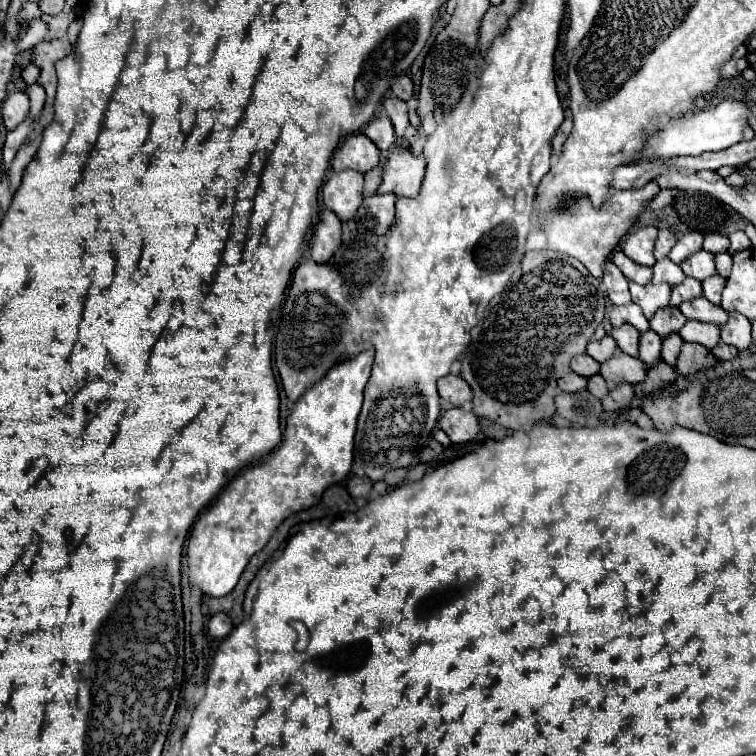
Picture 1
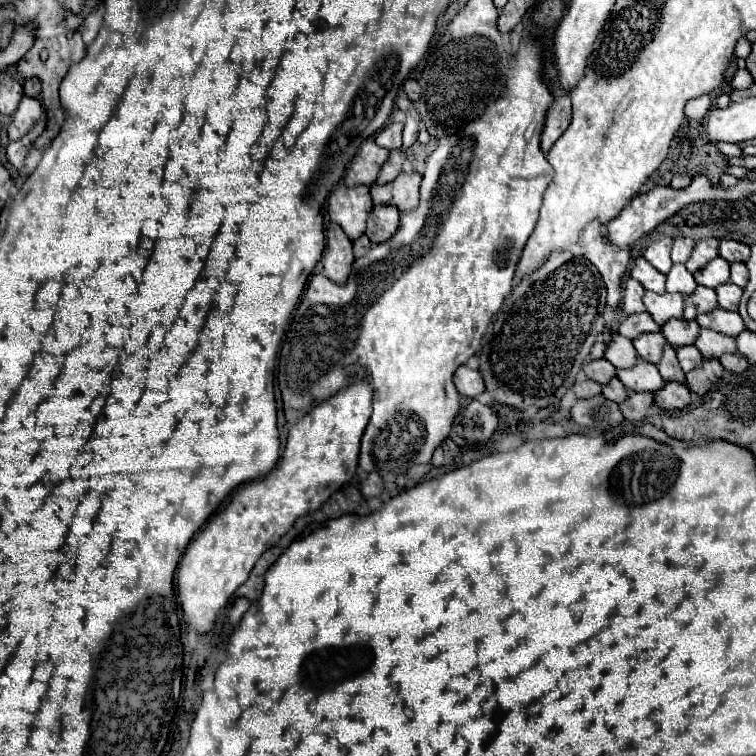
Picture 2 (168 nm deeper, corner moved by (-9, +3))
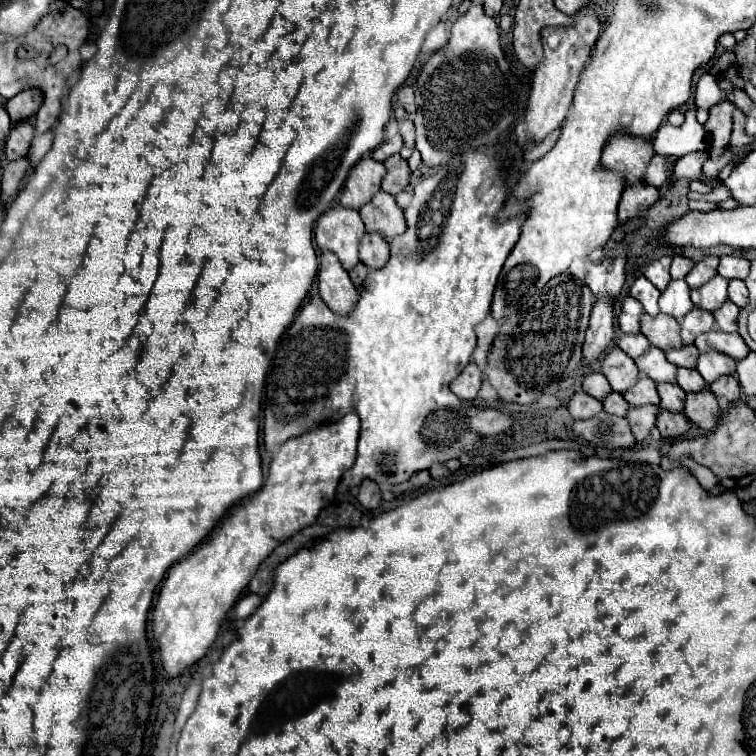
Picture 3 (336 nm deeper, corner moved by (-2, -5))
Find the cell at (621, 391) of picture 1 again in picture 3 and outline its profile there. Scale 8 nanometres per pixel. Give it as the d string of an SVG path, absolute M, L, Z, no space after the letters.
M646 405L646 407L638 407L638 409L632 407L632 409L628 411L626 419L628 419L630 429L632 429L632 433L636 435L636 441L638 441L638 443L642 443L642 441L650 435L650 431L654 429L658 413L660 413L660 409L654 407L654 405Z

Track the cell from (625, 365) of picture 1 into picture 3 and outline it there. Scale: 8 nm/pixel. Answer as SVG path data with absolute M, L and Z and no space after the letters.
M640 377L640 381L630 389L626 391L624 399L632 405L632 407L642 407L642 405L658 405L660 403L660 397L656 393L656 383L652 379L646 379Z

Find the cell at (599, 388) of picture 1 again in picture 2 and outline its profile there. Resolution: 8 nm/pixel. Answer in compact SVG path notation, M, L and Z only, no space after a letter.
M613 377L607 385L603 385L603 395L609 399L609 401L615 401L615 403L621 403L625 397L627 397L627 389L623 387L623 383Z

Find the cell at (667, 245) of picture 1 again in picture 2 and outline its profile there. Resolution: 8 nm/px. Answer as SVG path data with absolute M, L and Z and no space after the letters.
M687 237L673 239L673 249L671 249L673 263L685 263L685 259L689 259L689 255L693 251L693 245L695 245L695 241L687 239Z

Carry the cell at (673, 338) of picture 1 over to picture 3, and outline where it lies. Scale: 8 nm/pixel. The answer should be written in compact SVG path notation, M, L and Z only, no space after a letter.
M678 369L678 385L686 391L686 393L696 393L696 391L704 391L708 385L706 381L698 375L696 369Z

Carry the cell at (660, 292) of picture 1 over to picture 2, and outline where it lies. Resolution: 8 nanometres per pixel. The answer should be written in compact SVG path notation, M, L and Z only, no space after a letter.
M645 291L643 303L647 311L653 315L655 323L663 325L671 317L683 317L683 295L681 293L653 293Z

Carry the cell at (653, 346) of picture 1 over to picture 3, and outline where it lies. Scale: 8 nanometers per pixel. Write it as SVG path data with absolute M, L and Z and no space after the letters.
M658 383L658 395L660 395L660 409L682 413L684 411L684 397L686 393L676 383Z

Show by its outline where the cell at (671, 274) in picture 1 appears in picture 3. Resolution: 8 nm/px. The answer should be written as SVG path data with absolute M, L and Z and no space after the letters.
M684 279L672 281L666 291L660 295L660 313L674 317L676 321L682 321L686 313L694 309L690 301L690 287L686 285Z

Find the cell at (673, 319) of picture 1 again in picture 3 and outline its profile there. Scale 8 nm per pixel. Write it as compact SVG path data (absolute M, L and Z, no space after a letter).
M690 345L690 347L682 347L680 351L668 351L668 353L666 353L666 359L668 359L670 363L674 363L676 367L696 369L698 355L700 355L700 351L698 351L694 345Z

